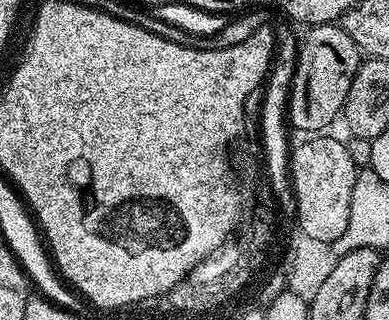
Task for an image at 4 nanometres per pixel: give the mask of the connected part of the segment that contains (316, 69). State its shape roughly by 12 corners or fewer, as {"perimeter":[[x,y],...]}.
{"perimeter":[[342,24],[298,46],[289,125],[315,135],[342,114],[361,54]]}

